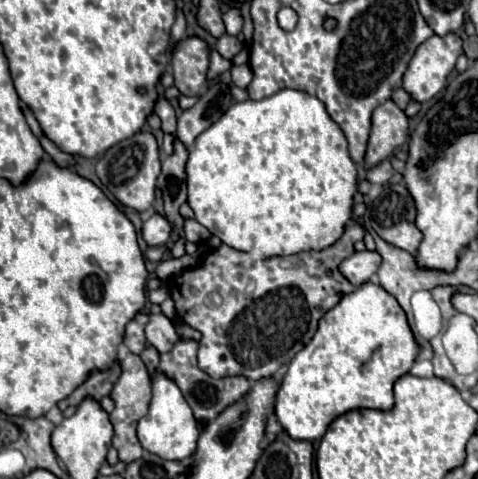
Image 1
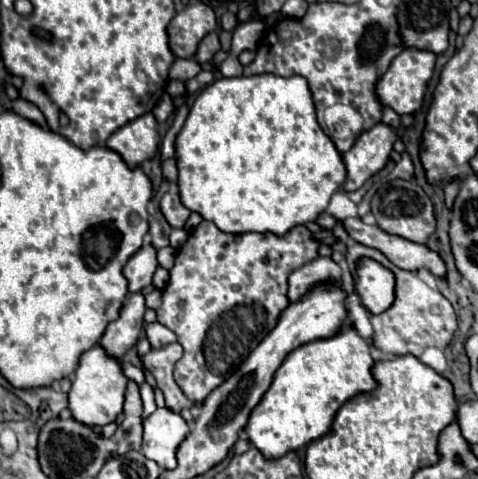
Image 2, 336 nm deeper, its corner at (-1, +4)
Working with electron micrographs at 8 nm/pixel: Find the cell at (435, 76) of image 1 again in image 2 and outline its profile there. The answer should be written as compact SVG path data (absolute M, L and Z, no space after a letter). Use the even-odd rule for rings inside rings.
M405 48L391 62L387 74L383 74L383 78L379 78L379 82L375 84L375 96L379 98L379 102L383 106L393 108L399 116L413 114L413 112L421 110L421 106L423 106L423 98L425 98L425 92L427 92L427 84L433 76L433 68L435 68L435 54L431 54L427 50Z

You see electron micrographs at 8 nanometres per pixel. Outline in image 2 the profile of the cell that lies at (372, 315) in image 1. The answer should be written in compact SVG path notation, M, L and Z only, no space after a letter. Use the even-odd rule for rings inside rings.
M353 326L349 330L343 328L329 340L313 340L293 350L275 372L259 406L249 414L245 432L251 446L255 446L263 458L275 460L327 434L337 410L349 398L377 388L377 382L371 376L373 360L369 350L369 340L361 338Z

